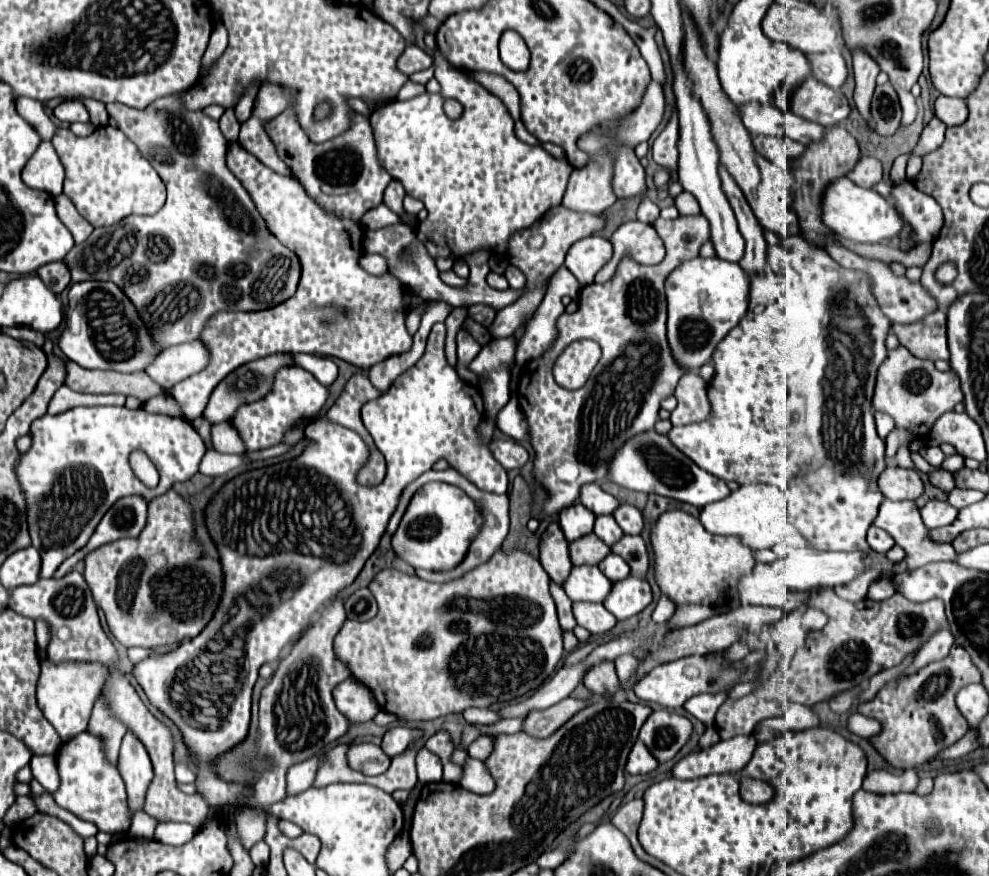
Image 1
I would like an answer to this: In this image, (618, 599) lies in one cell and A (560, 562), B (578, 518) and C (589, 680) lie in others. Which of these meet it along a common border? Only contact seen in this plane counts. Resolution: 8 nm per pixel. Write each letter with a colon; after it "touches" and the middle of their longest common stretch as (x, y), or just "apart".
A: apart
B: apart
C: apart

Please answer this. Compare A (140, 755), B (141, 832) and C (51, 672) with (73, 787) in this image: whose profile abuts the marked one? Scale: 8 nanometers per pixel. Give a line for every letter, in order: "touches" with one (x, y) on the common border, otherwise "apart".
A: touches (125, 788)
B: touches (130, 823)
C: touches (74, 736)

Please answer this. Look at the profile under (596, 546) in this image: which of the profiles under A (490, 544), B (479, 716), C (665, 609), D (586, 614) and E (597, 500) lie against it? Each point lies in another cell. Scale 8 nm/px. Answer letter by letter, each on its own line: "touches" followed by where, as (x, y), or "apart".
A: apart
B: apart
C: apart
D: apart
E: apart

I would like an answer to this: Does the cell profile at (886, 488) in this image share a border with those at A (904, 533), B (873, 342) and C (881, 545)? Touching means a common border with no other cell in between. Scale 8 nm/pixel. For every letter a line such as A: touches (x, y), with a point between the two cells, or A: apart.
A: touches (898, 500)
B: touches (877, 482)
C: apart

